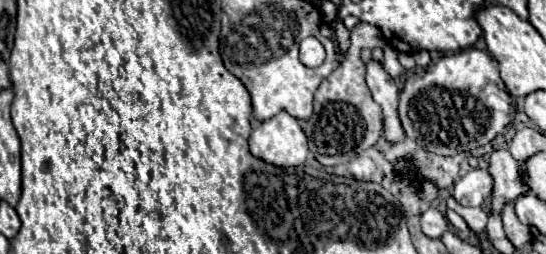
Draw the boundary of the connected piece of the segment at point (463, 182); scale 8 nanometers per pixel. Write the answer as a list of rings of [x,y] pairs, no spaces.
[[[477,167],[477,169],[471,169],[467,175],[463,175],[455,183],[453,197],[461,205],[477,207],[477,205],[481,205],[489,199],[491,189],[493,189],[493,177],[491,177],[489,169],[487,167]]]

